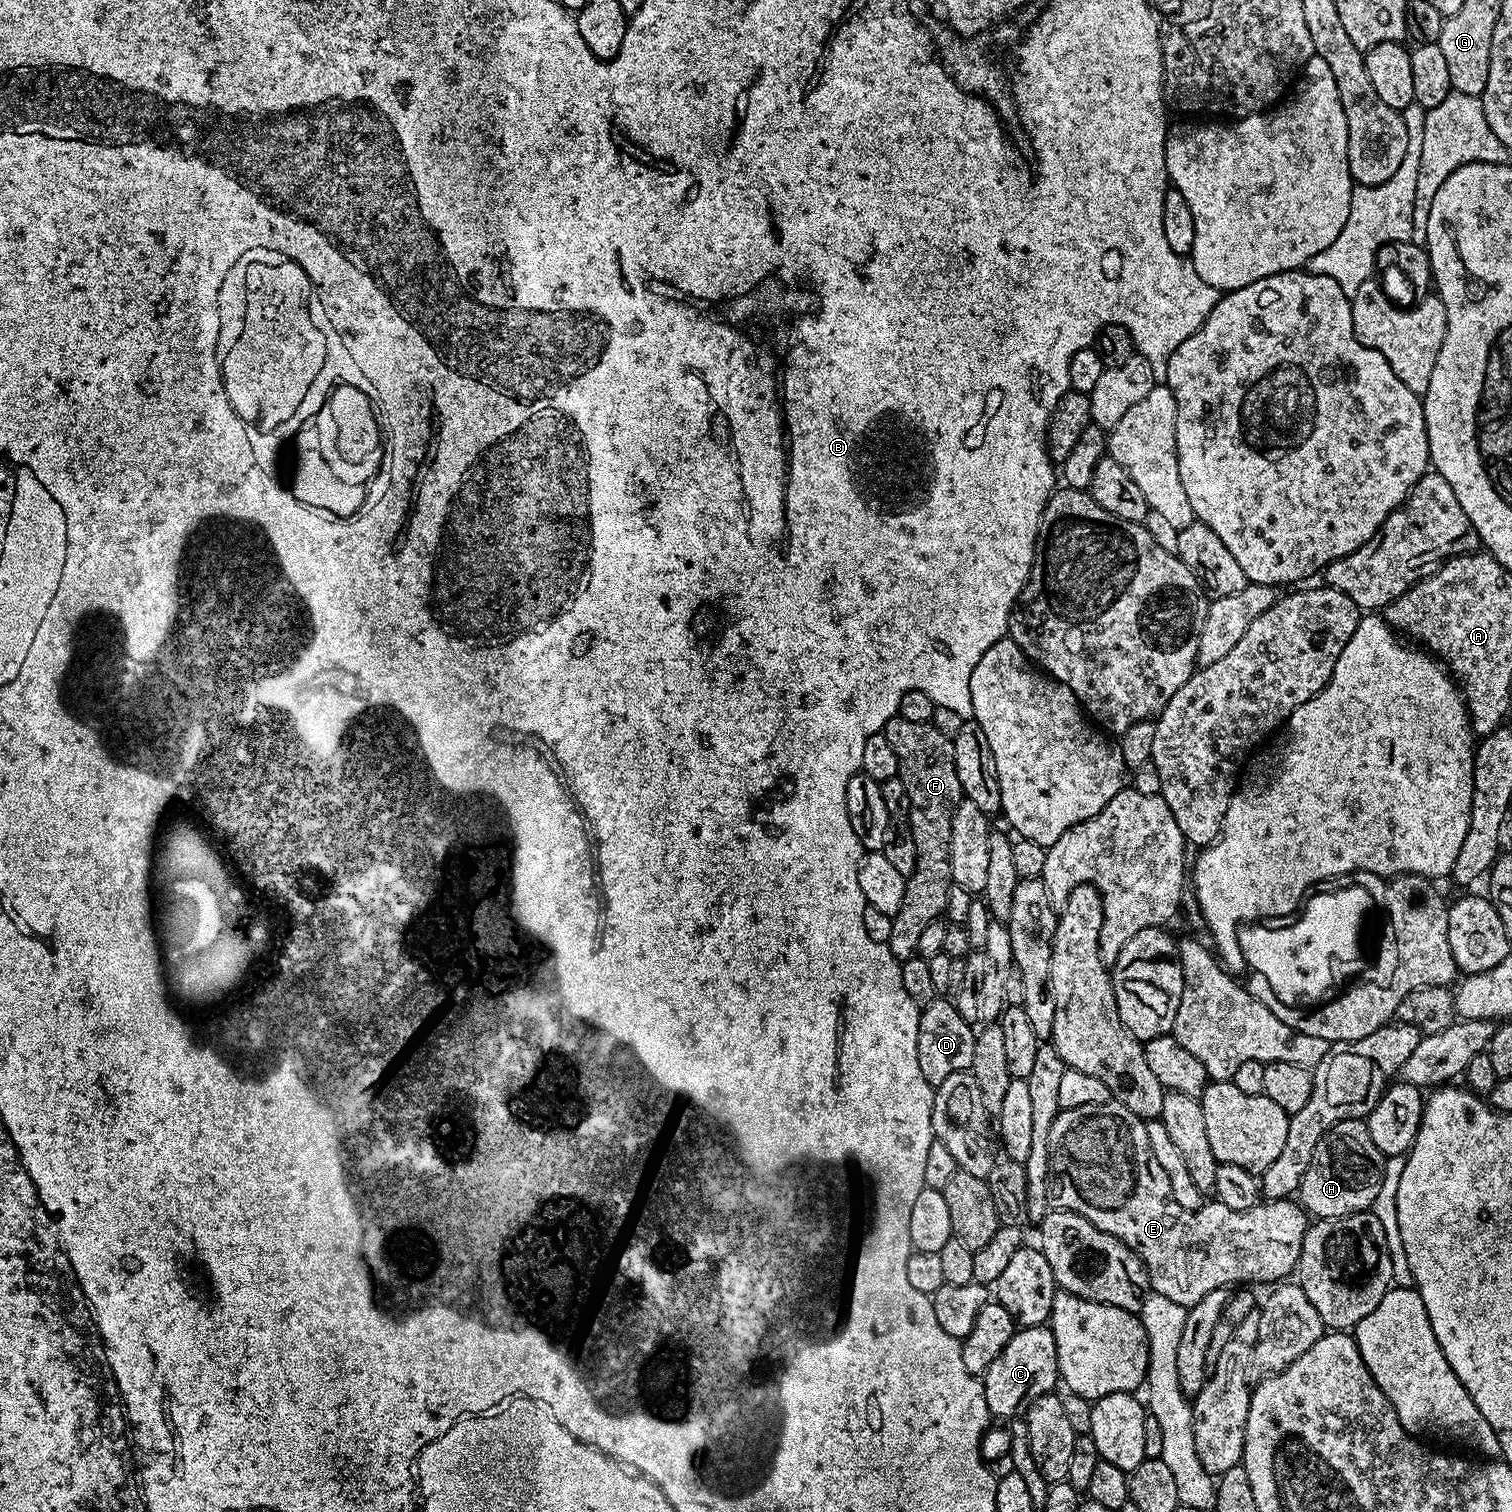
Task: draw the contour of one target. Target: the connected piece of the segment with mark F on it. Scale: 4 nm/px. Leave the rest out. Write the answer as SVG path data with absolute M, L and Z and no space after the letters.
M899 714L888 720L882 734L894 746L894 754L898 758L898 775L900 781L906 786L906 794L910 798L906 823L912 831L916 861L914 870L906 878L906 894L902 898L902 906L898 906L898 914L892 917L892 929L887 946L897 962L905 962L916 952L924 931L935 922L939 916L946 913L946 902L952 889L952 867L950 866L950 834L952 833L952 816L956 812L956 805L962 799L958 770L954 766L954 746L952 736L944 733L942 729L935 728L935 723L910 722Z

